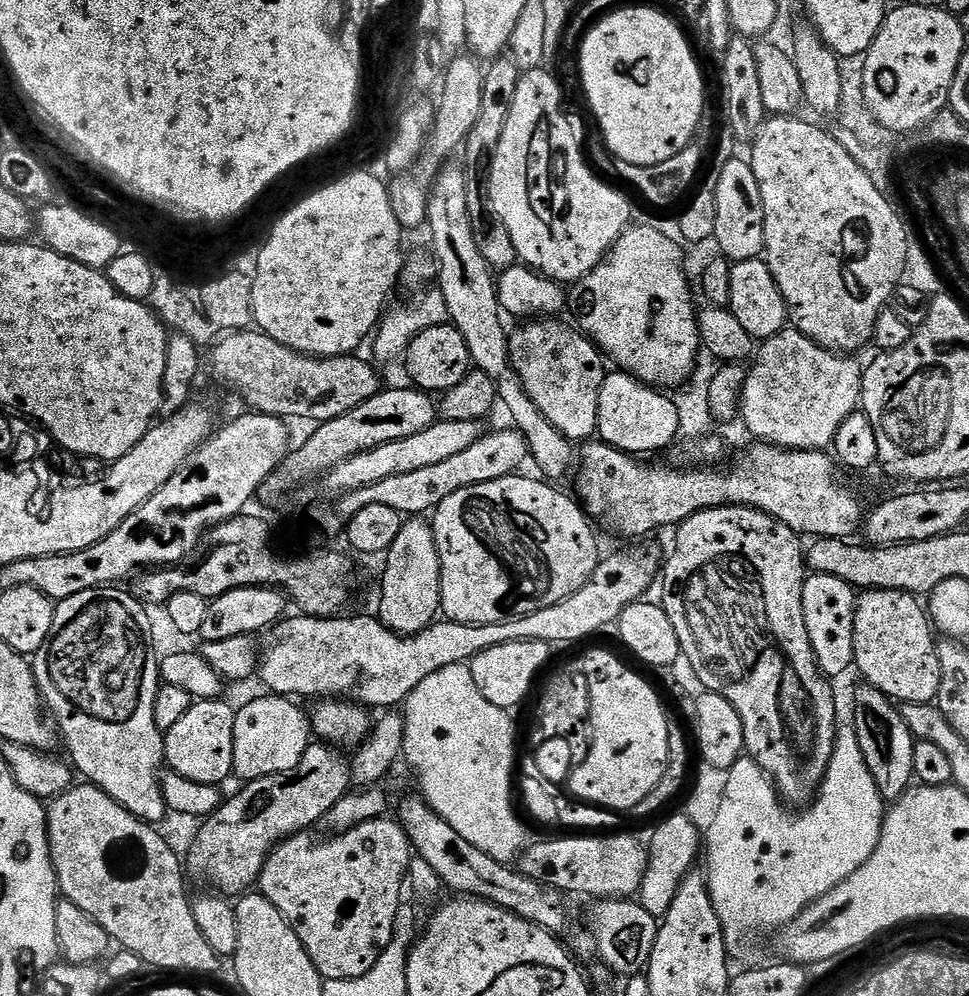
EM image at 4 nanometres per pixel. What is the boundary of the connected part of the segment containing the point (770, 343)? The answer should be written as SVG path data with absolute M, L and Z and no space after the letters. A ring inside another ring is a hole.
M786 326L781 332L774 334L769 340L763 341L759 345L758 351L751 361L751 364L753 364L752 366L750 364L750 367L747 369L747 376L740 394L739 406L739 415L742 418L744 416L745 426L756 435L755 439L757 441L774 444L778 448L790 448L798 452L814 452L827 449L836 439L838 426L842 426L842 422L846 420L851 412L857 411L858 405L861 403L860 382L862 379L862 368L861 365L856 365L852 360L855 359L851 355L832 352L828 348L818 346L810 338L806 338L806 334L802 334L794 327Z

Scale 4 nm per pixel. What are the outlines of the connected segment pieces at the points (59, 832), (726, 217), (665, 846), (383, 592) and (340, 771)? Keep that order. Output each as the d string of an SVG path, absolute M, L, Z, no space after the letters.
M79 784L57 796L47 807L51 860L61 895L90 914L106 930L111 941L117 941L121 949L139 956L147 967L200 974L218 971L222 960L197 924L193 903L186 894L182 858L166 845L159 829L130 814L95 784Z
M730 159L718 177L716 186L717 226L714 244L720 247L719 255L729 262L738 260L759 260L764 254L764 207L762 194L758 190L758 178L754 178L754 170L747 159Z
M677 812L655 830L650 842L648 841L648 870L644 872L638 893L638 902L652 917L660 920L669 912L678 886L686 873L695 867L699 850L701 853L701 831L682 812Z
M408 518L401 523L394 546L386 553L384 577L380 580L380 612L378 618L391 632L399 636L413 636L426 630L437 619L440 612L440 559L431 523L424 518Z
M312 742L299 759L290 770L247 781L237 796L227 797L201 823L198 838L186 858L189 873L213 884L217 893L247 893L259 881L272 849L290 836L308 832L311 824L319 825L330 806L353 787L352 765L343 751Z

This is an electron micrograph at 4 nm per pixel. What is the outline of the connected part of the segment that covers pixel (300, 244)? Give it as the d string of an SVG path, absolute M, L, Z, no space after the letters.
M368 171L367 174L360 176L352 176L320 194L316 194L314 198L306 200L302 206L288 208L282 212L278 218L280 226L274 232L272 242L269 242L268 248L262 254L262 262L258 265L258 274L253 284L253 308L252 315L255 325L259 331L267 333L268 336L274 338L275 341L282 342L287 348L294 349L308 356L318 357L336 357L347 356L355 353L356 349L368 336L373 333L373 330L379 325L386 307L384 308L388 296L391 294L396 282L399 283L403 275L404 257L402 258L402 235L404 229L399 224L396 214L394 214L391 204L391 196L389 185L382 182L373 171Z

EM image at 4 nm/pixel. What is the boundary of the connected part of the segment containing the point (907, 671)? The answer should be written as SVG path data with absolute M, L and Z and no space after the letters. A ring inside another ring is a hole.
M864 590L856 597L856 613L854 614L854 668L860 671L863 683L874 686L884 696L893 702L900 704L931 704L938 694L938 682L940 681L940 667L936 657L937 637L929 621L928 614L923 603L920 604L915 595L911 592L899 592L898 590Z

